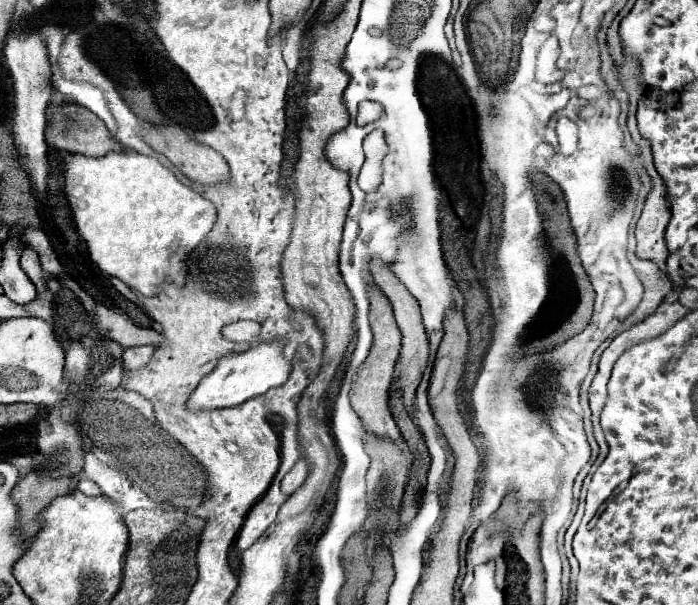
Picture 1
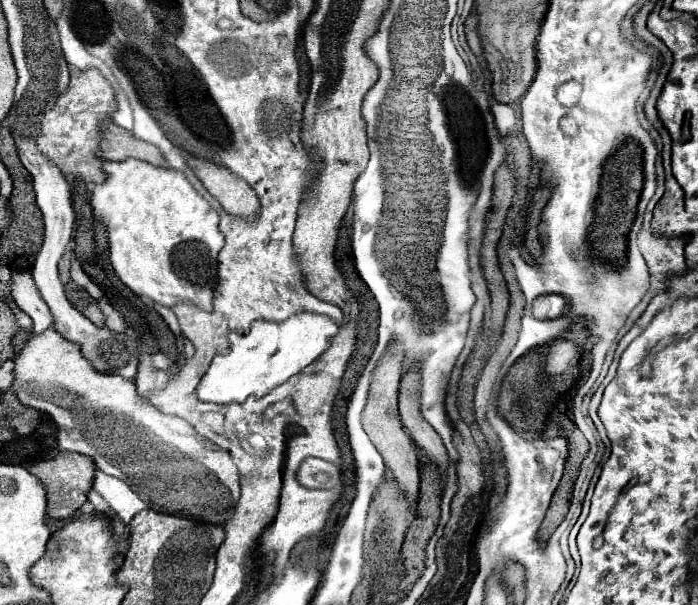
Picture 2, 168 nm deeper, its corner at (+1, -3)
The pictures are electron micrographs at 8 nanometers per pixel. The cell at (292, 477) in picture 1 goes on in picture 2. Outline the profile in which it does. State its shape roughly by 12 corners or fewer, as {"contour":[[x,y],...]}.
{"contour":[[307,458],[297,472],[305,488],[335,488],[341,470],[327,460]]}

